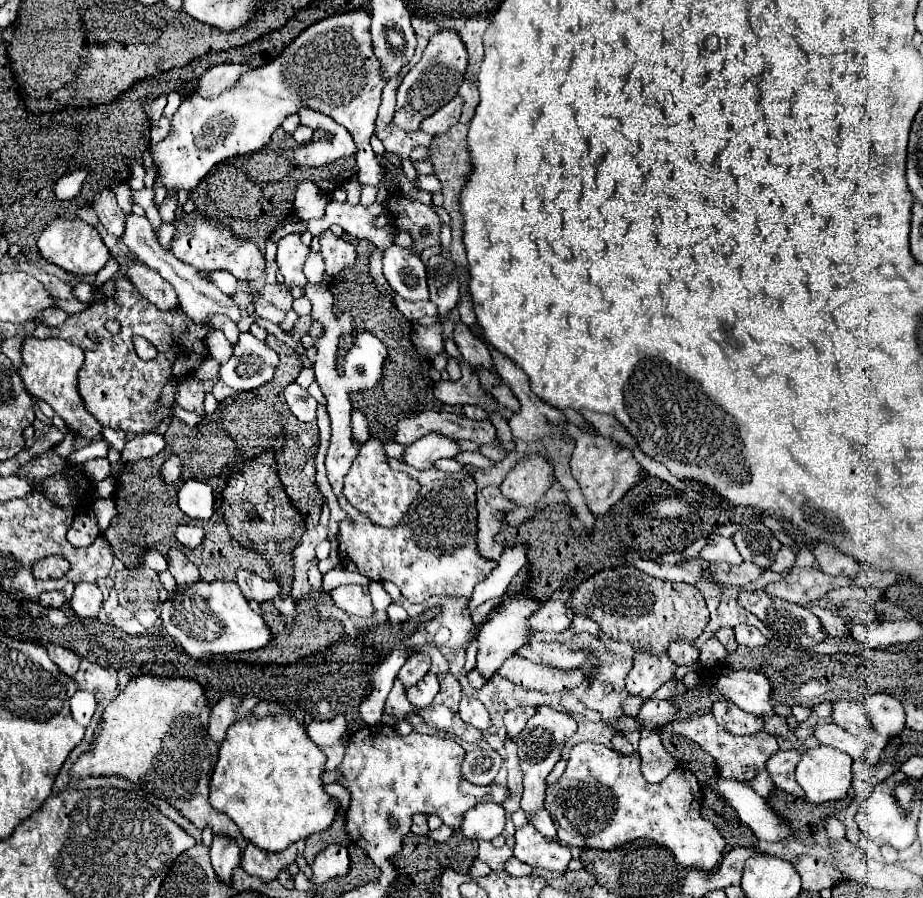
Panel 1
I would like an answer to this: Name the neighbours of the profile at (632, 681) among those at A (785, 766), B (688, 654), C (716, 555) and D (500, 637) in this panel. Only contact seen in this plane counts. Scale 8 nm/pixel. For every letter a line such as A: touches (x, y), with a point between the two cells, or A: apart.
A: apart
B: touches (671, 660)
C: apart
D: apart

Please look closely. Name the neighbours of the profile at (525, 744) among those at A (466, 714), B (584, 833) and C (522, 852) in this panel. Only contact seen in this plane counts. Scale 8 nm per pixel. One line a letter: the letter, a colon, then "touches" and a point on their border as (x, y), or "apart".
A: apart
B: touches (549, 814)
C: touches (541, 832)

